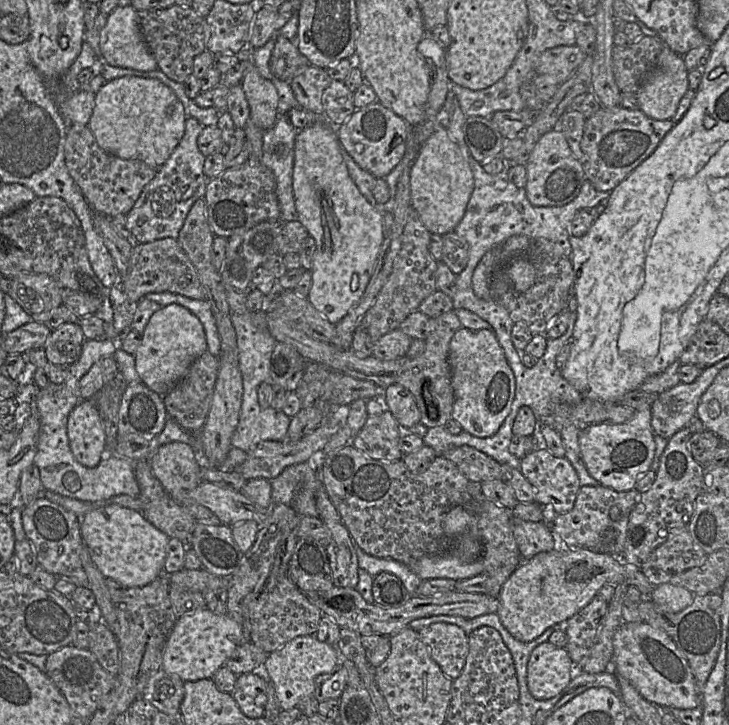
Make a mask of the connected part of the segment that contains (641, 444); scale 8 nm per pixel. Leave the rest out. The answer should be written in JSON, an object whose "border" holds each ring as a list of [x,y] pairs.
{"border":[[[651,406],[635,411],[634,416],[623,424],[591,424],[583,426],[578,435],[578,443],[582,460],[589,474],[601,485],[617,492],[629,491],[635,488],[637,480],[651,470],[656,444],[651,425]]]}

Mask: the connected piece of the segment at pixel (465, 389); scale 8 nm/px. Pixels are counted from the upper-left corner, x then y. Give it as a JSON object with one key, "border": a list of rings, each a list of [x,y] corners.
{"border":[[[458,329],[449,344],[448,363],[454,392],[452,419],[473,436],[493,436],[510,413],[515,397],[515,376],[495,331]]]}

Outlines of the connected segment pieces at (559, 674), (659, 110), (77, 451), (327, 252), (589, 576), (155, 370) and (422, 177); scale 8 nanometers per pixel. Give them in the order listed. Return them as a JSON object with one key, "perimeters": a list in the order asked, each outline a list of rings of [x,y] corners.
{"perimeters":[[[[549,642],[542,643],[530,654],[528,690],[536,700],[549,700],[568,686],[573,673],[574,664],[565,648],[558,648]]],[[[664,46],[653,70],[644,78],[636,92],[640,110],[655,120],[671,120],[676,114],[680,100],[689,89],[688,73],[683,56]]],[[[92,400],[80,401],[70,412],[67,434],[75,459],[87,468],[96,467],[106,448],[106,434]]],[[[314,122],[299,130],[294,144],[293,192],[298,221],[316,243],[308,300],[332,324],[342,320],[361,300],[373,275],[384,241],[383,217],[360,193],[344,162],[337,127]]],[[[588,549],[540,552],[523,561],[503,584],[496,614],[515,639],[527,643],[551,626],[564,625],[599,593],[603,585],[620,583],[636,587],[642,594],[642,601],[650,601],[654,586],[640,569],[624,564],[620,557]]],[[[169,304],[150,318],[135,357],[135,368],[149,389],[160,396],[171,391],[188,373],[193,362],[208,350],[205,331],[191,311],[178,304]]],[[[444,128],[436,130],[422,145],[410,171],[411,207],[431,234],[444,235],[454,231],[464,216],[467,203],[473,192],[474,177],[467,160],[459,147],[453,143]]]]}

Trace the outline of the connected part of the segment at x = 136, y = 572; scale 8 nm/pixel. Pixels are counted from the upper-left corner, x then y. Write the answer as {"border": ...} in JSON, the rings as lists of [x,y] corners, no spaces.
{"border":[[[110,502],[102,503],[81,518],[80,531],[83,544],[100,572],[105,578],[110,578],[125,588],[146,586],[164,572],[169,537],[150,523],[141,512]]]}

